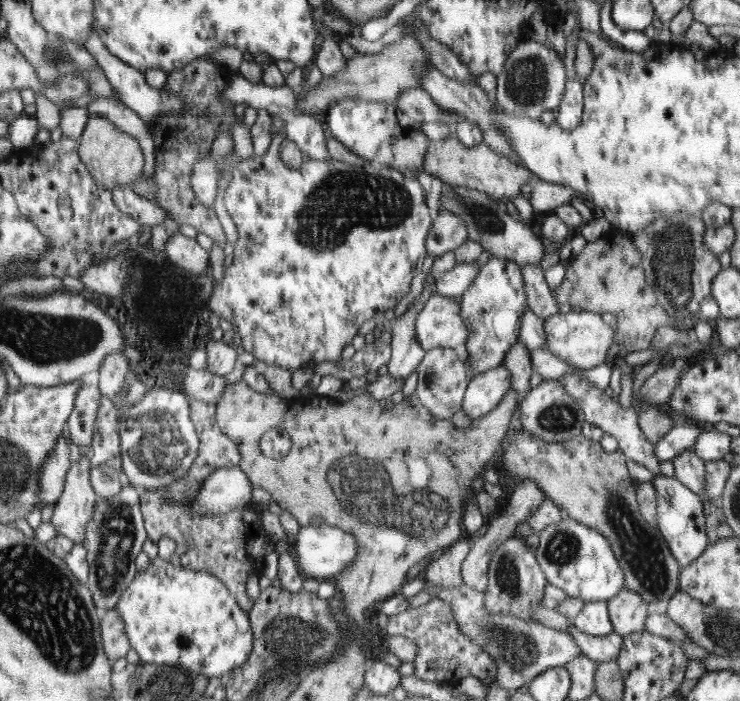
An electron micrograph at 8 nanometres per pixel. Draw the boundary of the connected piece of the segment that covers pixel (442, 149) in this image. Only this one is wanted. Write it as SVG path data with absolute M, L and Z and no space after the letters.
M456 133L444 140L430 142L426 156L424 156L422 172L440 178L444 185L460 185L480 189L497 200L499 198L513 200L521 195L520 190L526 184L531 184L535 179L533 172L526 165L520 165L520 163L512 161L510 157L494 151L486 142L467 148Z

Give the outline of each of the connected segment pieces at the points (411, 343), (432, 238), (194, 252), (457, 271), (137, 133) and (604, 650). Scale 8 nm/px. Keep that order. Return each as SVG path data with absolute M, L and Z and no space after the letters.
M420 301L397 318L393 327L392 357L388 362L388 374L396 380L409 378L412 372L417 371L421 361L425 359L425 351L415 340L414 322L423 308Z
M440 210L434 219L434 226L430 227L426 248L432 258L438 258L446 252L454 251L468 238L466 224L454 216L450 210Z
M180 232L168 235L165 252L173 263L190 272L198 272L198 274L207 272L210 254L194 237L186 237Z
M476 262L456 264L435 278L435 294L450 298L462 297L477 278L478 271L480 271L480 266Z
M93 100L86 106L90 116L106 117L118 128L126 131L133 137L137 137L140 149L144 154L144 166L142 179L149 178L155 174L154 139L150 133L148 123L143 121L134 110L130 110L121 100Z
M570 625L566 631L574 636L574 642L580 646L582 653L596 663L617 660L624 641L624 637L616 632L597 637L578 630L574 625Z

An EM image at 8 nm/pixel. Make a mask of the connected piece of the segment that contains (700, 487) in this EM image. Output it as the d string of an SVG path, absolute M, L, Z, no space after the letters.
M690 448L678 453L672 460L674 464L674 477L690 490L706 498L704 481L706 481L705 461Z

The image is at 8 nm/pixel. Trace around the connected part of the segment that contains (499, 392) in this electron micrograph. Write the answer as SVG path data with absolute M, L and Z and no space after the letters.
M503 366L482 372L468 382L461 408L472 420L487 416L511 388L511 374Z

